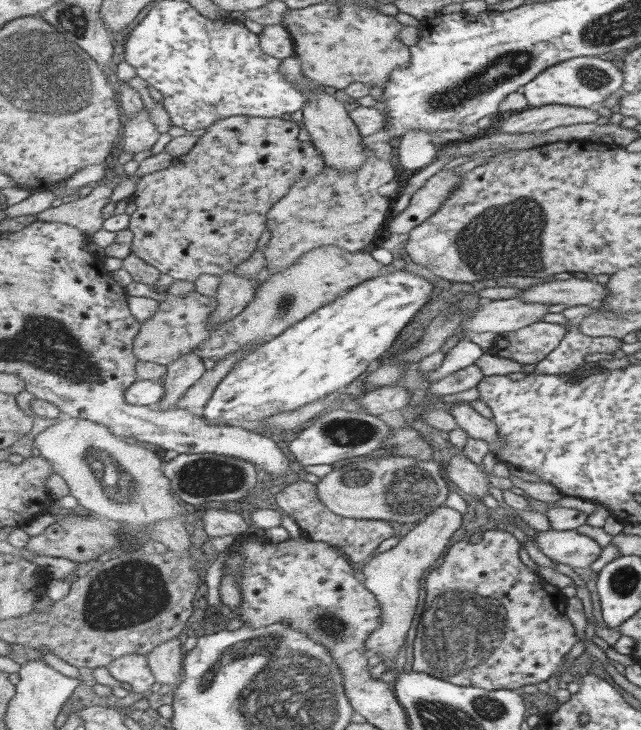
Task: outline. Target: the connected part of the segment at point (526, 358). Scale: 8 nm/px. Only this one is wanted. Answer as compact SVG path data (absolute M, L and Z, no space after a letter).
M540 321L498 336L490 353L522 365L538 364L562 345L568 333L567 325Z

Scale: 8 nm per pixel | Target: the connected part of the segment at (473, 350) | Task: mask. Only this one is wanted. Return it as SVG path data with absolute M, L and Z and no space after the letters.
M465 338L448 352L444 366L438 372L432 372L430 377L434 383L438 383L444 378L456 374L462 368L475 365L485 353L480 344L470 341L470 338Z

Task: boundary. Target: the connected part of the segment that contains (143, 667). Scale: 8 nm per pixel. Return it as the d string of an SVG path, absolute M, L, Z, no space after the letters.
M132 653L118 657L108 665L108 669L117 680L130 684L132 693L149 692L157 682L149 656L145 654Z

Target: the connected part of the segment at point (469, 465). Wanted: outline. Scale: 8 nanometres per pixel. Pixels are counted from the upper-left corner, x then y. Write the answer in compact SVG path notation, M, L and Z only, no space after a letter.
M456 455L446 470L450 479L470 495L478 498L492 496L489 484L493 482L486 478L483 467L478 466L478 463L472 459L464 455Z

